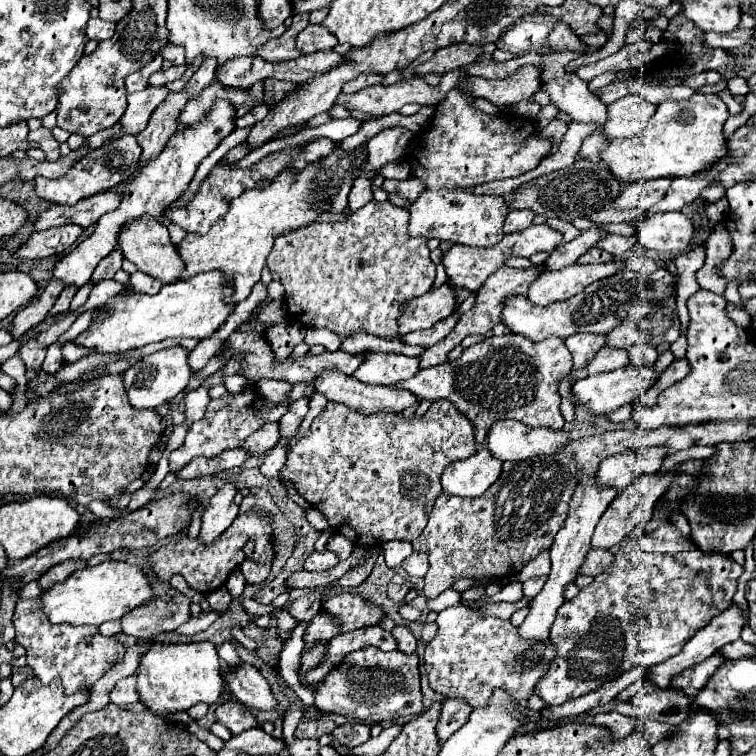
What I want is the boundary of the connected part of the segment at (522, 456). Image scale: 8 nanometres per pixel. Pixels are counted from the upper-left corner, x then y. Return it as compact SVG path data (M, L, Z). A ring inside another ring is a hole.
M500 421L488 435L488 451L500 461L528 461L540 455L556 455L570 441L566 431L528 427L520 421Z

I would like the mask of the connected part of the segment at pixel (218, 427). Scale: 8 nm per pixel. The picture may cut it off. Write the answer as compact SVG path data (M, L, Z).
M256 385L248 387L242 393L228 393L226 397L210 399L204 417L200 421L196 421L196 423L190 425L184 443L170 453L170 471L176 473L180 467L184 467L194 457L200 457L200 455L204 455L204 457L216 457L222 451L240 447L240 443L248 435L252 435L264 423L278 421L286 411L288 411L288 403L272 403L272 401L268 401L266 397L262 397L256 391Z

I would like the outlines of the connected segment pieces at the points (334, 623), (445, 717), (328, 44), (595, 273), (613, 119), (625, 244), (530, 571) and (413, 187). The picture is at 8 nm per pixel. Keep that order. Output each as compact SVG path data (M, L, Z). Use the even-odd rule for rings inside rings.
M325 611L318 612L310 622L304 635L305 648L310 648L317 642L328 642L338 635L340 624L338 619L334 618Z
M446 699L442 703L442 713L436 725L440 747L450 739L452 733L456 733L468 721L470 713L472 713L472 707L468 707L468 703L460 703L458 699Z
M308 25L296 39L296 49L300 53L316 53L316 51L330 51L338 45L336 37L322 25Z
M610 261L602 265L580 265L574 263L560 271L544 271L536 283L528 289L528 299L536 305L550 305L554 301L564 301L584 291L590 283L616 275L624 269L622 261Z
M626 95L608 105L608 119L604 123L606 137L628 137L642 131L648 119L654 115L656 105L640 99L638 95Z
M606 235L606 237L598 243L598 247L600 247L602 251L608 251L608 253L614 255L614 257L620 257L620 255L626 253L632 245L636 245L636 237L634 237L634 235L630 235L630 237Z
M550 548L540 552L532 561L529 561L517 575L518 580L524 583L530 578L547 576L550 573Z
M410 177L406 181L384 181L384 189L390 193L390 191L400 191L404 197L408 197L410 201L416 201L416 197L420 197L420 193L424 191L424 181L418 181L416 177Z

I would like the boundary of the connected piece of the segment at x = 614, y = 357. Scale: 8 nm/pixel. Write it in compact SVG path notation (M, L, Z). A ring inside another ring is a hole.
M602 347L594 359L582 367L582 369L572 369L570 373L570 385L574 385L578 379L588 377L590 373L602 373L602 371L614 371L618 367L618 357L620 357L620 367L630 363L630 357L624 349L612 349L612 347Z

